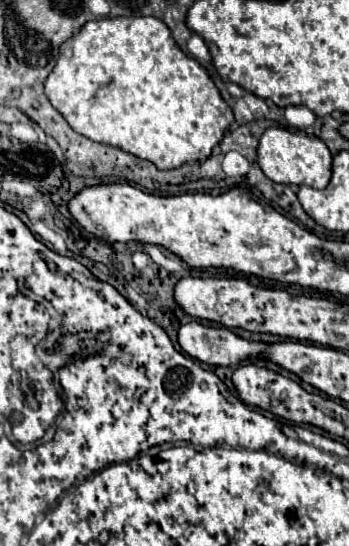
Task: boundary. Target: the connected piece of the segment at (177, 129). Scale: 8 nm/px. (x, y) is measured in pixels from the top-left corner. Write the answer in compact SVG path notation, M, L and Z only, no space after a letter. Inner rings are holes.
M119 16L87 22L77 36L71 36L59 46L57 64L45 80L45 96L81 136L121 148L153 162L161 170L205 160L233 122L233 112L221 98L207 70L183 54L173 42L165 22L153 16Z

